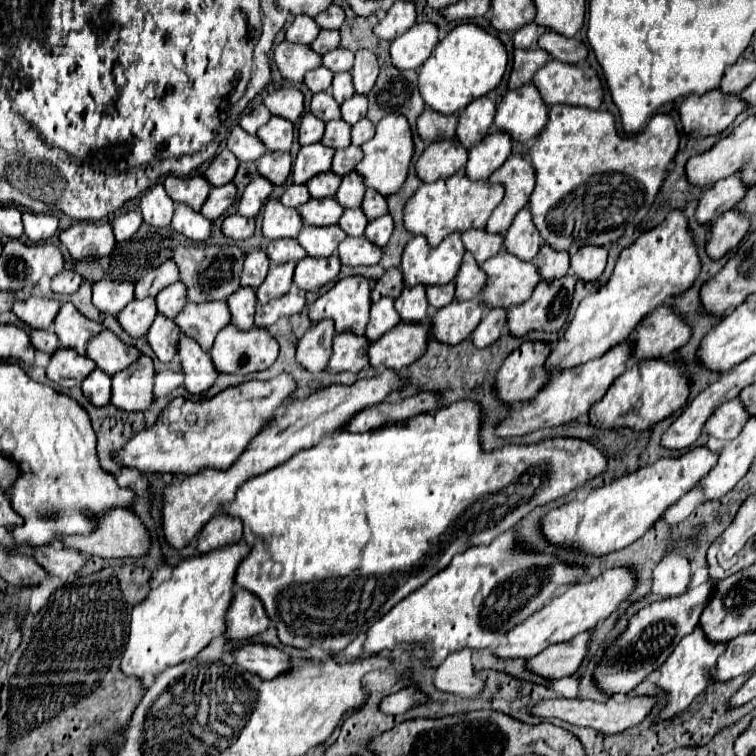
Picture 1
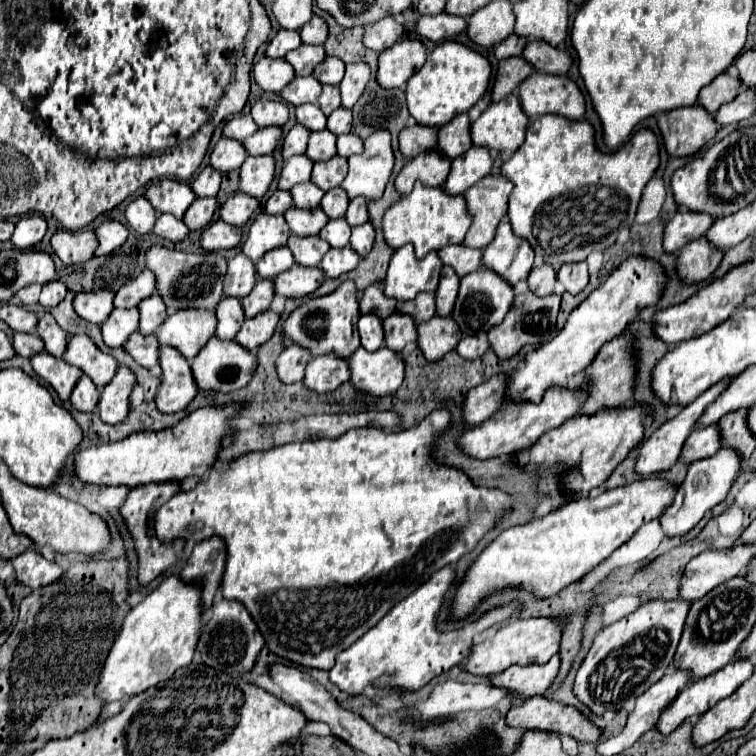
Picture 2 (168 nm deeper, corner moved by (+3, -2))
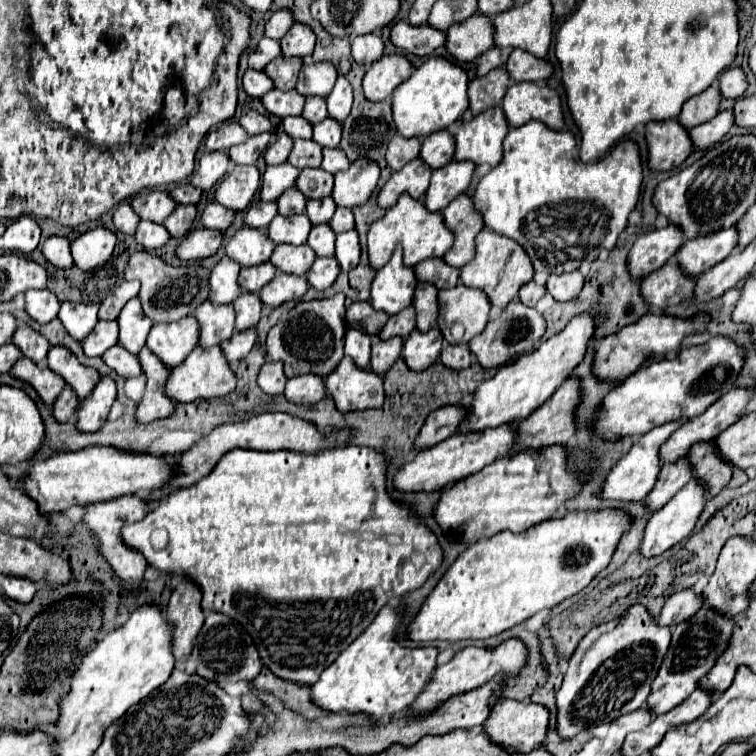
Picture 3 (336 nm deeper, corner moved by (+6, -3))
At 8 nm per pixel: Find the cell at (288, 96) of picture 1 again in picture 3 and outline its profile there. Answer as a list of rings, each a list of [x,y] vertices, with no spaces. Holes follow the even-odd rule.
[[[249,110],[239,122],[247,128],[249,136],[253,136],[253,134],[261,134],[261,132],[269,132],[271,126],[273,126],[271,120],[269,120],[265,114],[259,114],[257,110]]]

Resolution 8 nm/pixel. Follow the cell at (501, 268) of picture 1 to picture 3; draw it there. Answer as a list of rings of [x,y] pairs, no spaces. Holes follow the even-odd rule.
[[[457,284],[455,288],[447,288],[439,292],[439,328],[447,342],[451,344],[469,344],[469,340],[481,334],[489,322],[491,302],[481,288],[469,288],[465,284]],[[455,324],[463,324],[465,334],[455,338],[451,328]]]

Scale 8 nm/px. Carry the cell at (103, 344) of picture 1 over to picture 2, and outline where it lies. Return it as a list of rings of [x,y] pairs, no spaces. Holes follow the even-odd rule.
[[[72,335],[64,351],[64,361],[88,375],[96,387],[104,387],[116,373],[116,359],[102,353],[88,335]]]

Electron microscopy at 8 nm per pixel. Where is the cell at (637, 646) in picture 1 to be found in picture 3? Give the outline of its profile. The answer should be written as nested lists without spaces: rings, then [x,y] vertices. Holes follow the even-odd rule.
[[[633,604],[623,616],[595,626],[569,658],[563,686],[557,692],[557,728],[561,738],[615,720],[647,702],[651,684],[671,644],[671,626],[659,626],[643,604]]]

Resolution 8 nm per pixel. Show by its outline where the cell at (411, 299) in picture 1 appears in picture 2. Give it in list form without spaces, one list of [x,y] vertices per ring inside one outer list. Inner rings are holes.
[[[390,315],[384,319],[384,345],[396,353],[402,353],[408,343],[416,341],[416,323],[408,315]]]

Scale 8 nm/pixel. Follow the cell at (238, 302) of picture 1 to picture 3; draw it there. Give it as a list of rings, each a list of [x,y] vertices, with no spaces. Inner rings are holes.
[[[209,300],[205,304],[201,304],[195,310],[195,318],[201,324],[201,332],[199,332],[199,346],[209,348],[215,344],[221,344],[223,340],[227,340],[233,330],[235,330],[235,312],[233,312],[233,304],[209,304]]]

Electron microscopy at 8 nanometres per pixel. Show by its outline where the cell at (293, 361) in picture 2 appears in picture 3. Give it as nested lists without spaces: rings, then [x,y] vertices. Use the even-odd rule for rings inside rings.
[[[267,360],[259,372],[259,378],[257,378],[261,390],[269,396],[277,396],[277,394],[283,394],[285,390],[285,384],[287,384],[287,376],[283,372],[283,362],[273,362],[273,360]]]

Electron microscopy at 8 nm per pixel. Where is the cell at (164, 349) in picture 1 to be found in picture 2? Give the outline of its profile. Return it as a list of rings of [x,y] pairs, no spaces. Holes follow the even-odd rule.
[[[138,331],[132,333],[126,343],[122,345],[124,351],[142,367],[150,369],[158,363],[158,339],[156,335],[150,335],[150,337],[142,337]]]

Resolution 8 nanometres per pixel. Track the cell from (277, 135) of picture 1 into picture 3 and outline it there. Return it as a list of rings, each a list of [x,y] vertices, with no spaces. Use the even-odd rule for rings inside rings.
[[[263,132],[263,134],[255,134],[251,136],[247,142],[237,144],[229,150],[229,158],[235,164],[255,164],[257,158],[265,152],[265,148],[269,146],[271,140],[271,132]]]

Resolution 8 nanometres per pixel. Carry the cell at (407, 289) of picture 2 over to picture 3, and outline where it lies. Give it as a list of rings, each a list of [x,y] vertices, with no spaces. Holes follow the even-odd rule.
[[[397,248],[393,252],[393,258],[375,274],[371,286],[373,308],[383,310],[391,316],[401,312],[403,308],[411,306],[417,282],[419,280],[415,276],[415,270],[403,264],[403,252]]]

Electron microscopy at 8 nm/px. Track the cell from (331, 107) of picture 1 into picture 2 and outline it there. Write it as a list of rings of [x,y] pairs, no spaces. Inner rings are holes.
[[[300,105],[296,107],[296,121],[310,131],[322,131],[326,127],[326,117],[320,115],[318,105]]]

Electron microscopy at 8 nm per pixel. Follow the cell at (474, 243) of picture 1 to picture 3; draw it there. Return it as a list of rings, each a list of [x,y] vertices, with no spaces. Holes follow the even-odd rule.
[[[429,258],[429,260],[423,260],[421,264],[415,266],[415,272],[417,272],[417,278],[423,282],[433,282],[437,284],[439,290],[443,288],[453,288],[459,284],[459,278],[461,278],[461,268],[453,268],[449,266],[443,258]]]

